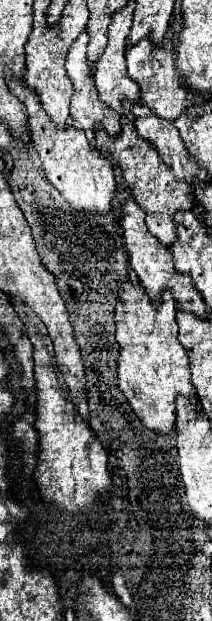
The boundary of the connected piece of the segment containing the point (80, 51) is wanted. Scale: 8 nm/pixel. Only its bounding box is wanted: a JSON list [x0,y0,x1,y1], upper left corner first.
[66,32,120,134]

